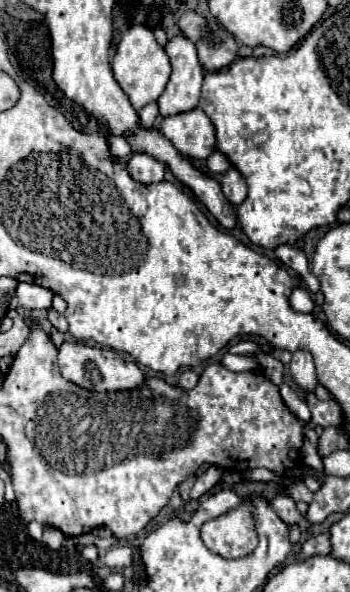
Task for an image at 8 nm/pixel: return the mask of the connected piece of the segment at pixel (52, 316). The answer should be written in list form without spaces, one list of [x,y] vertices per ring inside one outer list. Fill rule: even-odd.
[[[50,309],[48,311],[48,321],[52,323],[52,326],[58,329],[60,333],[66,333],[68,331],[68,321],[64,315],[60,315],[56,309]]]

